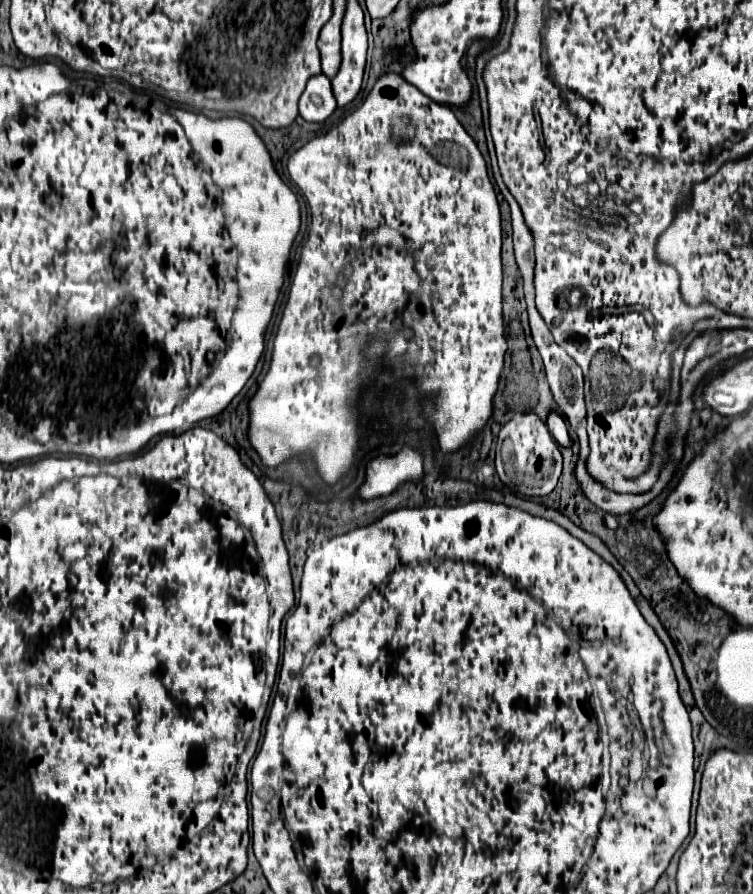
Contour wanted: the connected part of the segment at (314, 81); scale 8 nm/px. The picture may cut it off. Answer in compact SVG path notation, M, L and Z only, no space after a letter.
M316 74L308 80L304 94L300 96L300 116L306 122L324 122L336 108L336 100L330 88L330 78Z

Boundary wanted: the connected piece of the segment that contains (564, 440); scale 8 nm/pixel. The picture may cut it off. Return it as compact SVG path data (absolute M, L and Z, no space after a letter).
M552 412L552 414L548 416L548 430L550 430L550 434L554 436L554 440L558 442L558 446L562 446L562 448L572 448L572 438L570 438L570 434L568 434L568 426L566 426L566 422L564 422L564 418L562 418L560 414Z

